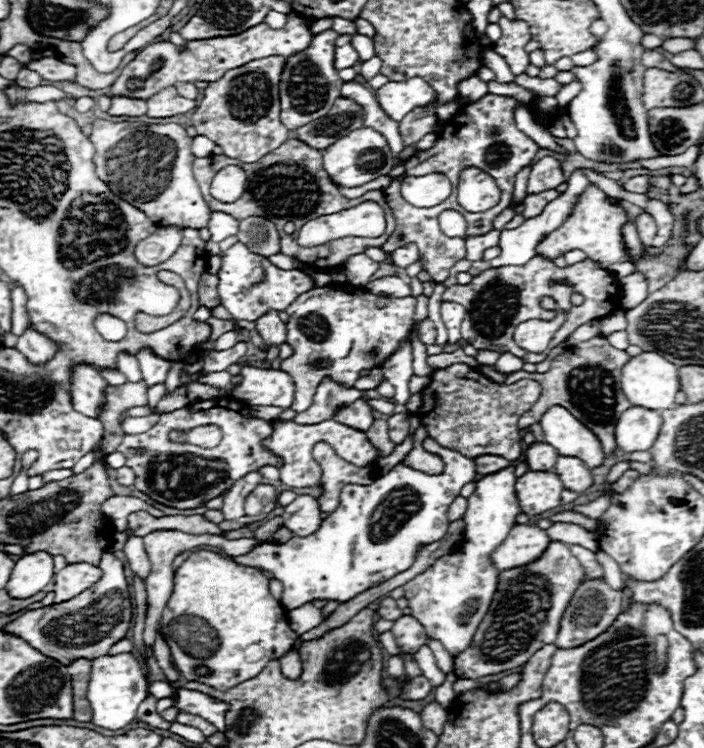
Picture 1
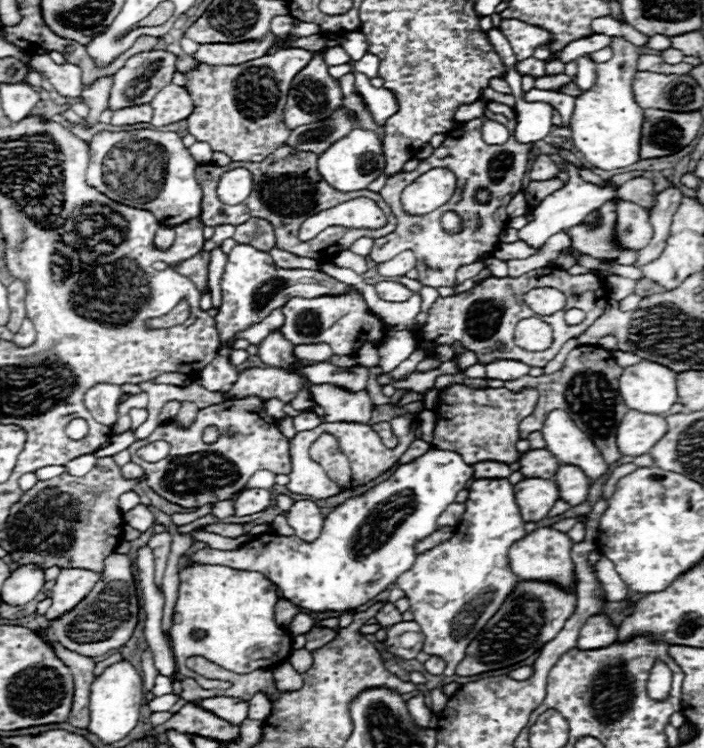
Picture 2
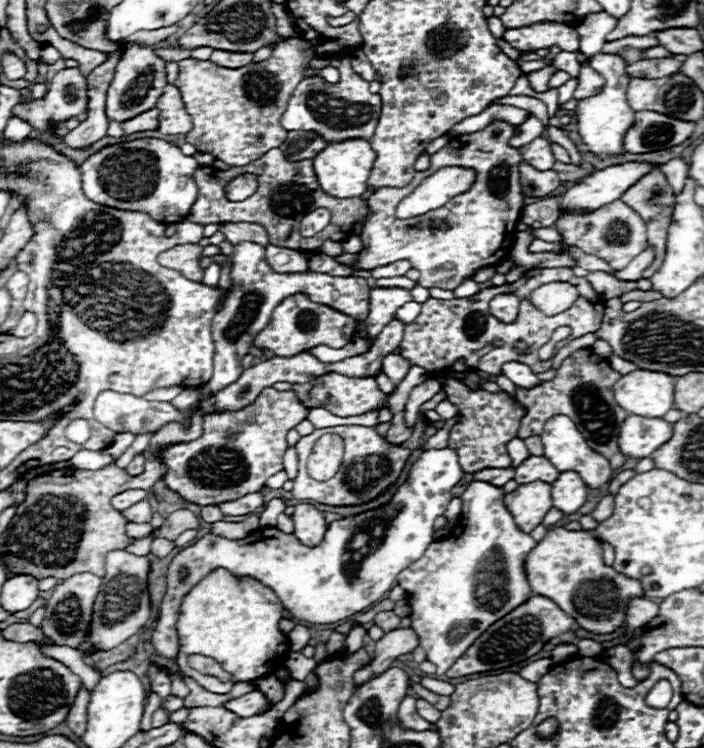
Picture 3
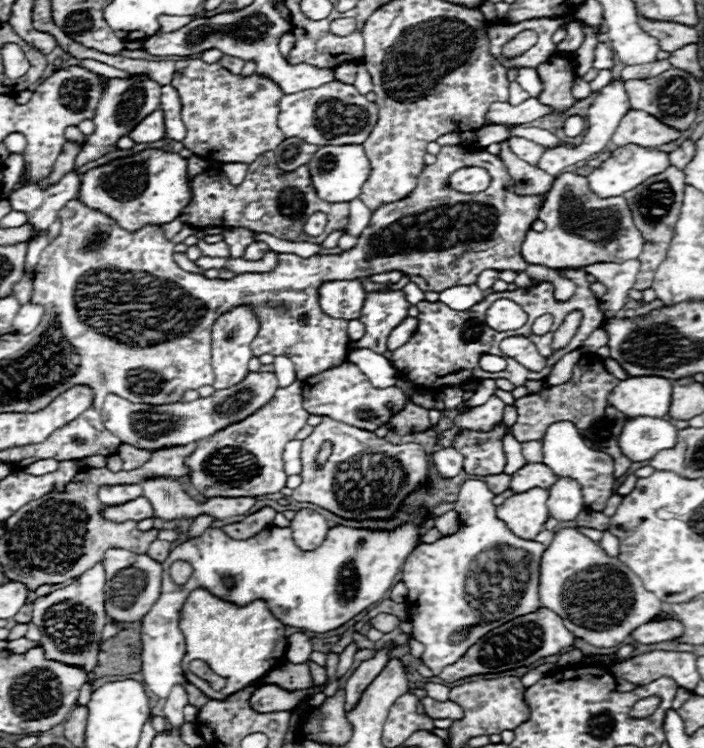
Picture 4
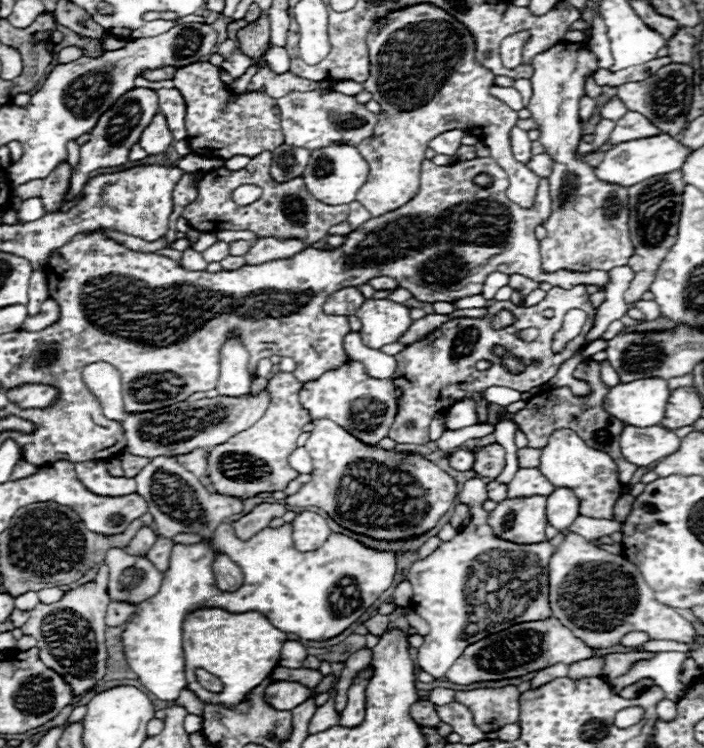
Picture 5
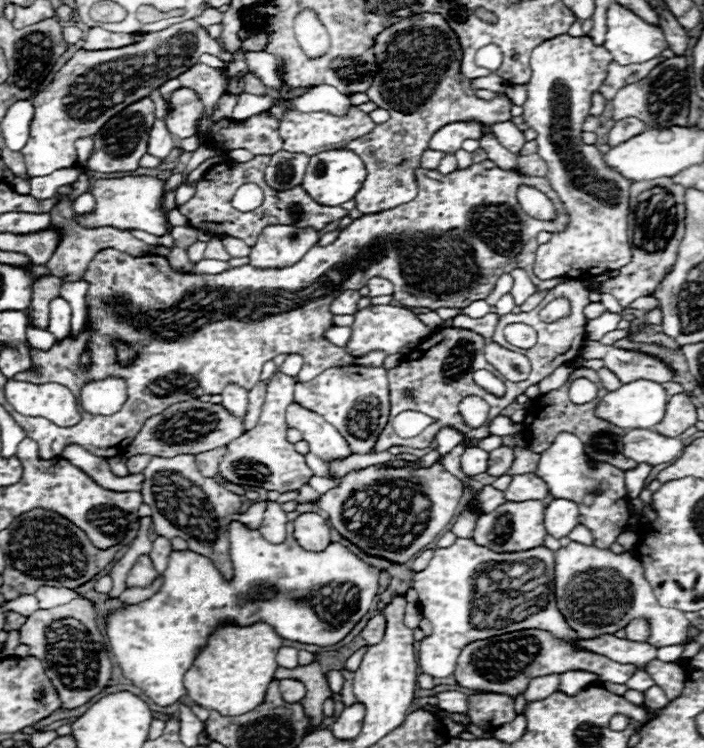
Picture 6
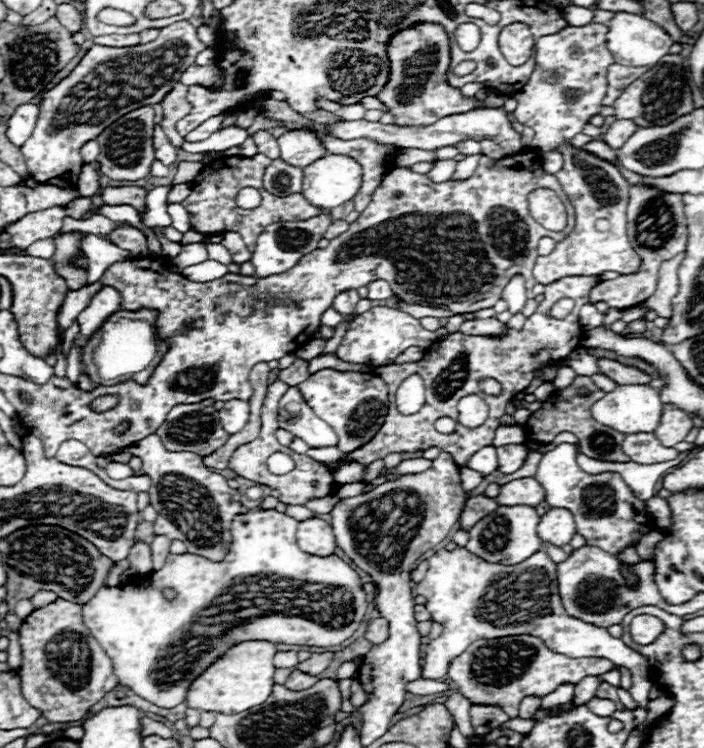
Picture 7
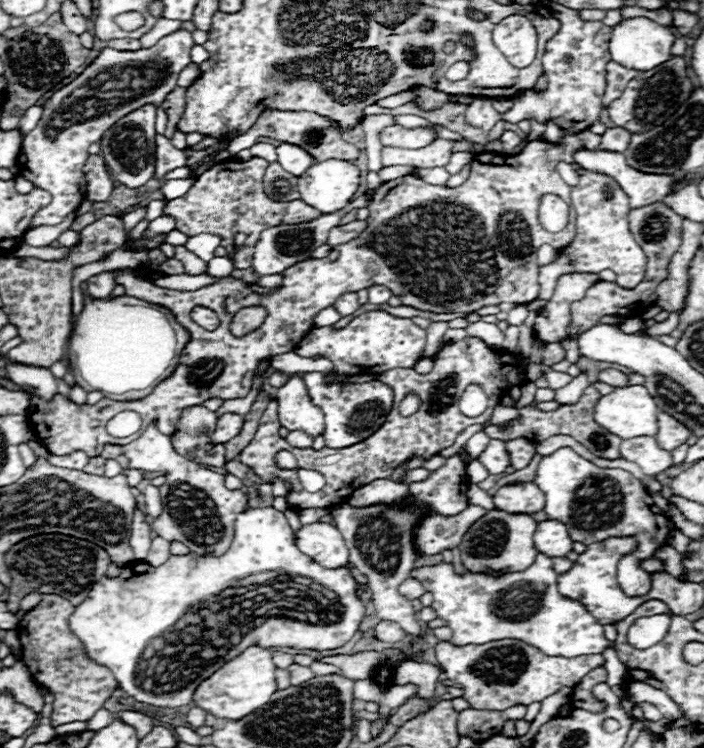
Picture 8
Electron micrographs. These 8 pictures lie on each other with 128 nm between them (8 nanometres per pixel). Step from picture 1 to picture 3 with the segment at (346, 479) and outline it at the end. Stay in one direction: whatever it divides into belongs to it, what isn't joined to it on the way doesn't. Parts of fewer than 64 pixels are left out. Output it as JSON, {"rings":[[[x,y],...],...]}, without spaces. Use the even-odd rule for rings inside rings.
{"rings":[[[324,434],[318,438],[310,458],[308,458],[308,474],[314,480],[328,480],[334,476],[342,464],[344,443],[337,434]]]}

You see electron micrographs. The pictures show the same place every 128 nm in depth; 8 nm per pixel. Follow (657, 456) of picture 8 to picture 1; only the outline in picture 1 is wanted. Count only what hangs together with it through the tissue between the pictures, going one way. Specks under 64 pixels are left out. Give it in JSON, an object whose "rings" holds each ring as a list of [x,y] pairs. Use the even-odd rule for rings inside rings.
{"rings":[[[628,408],[616,424],[616,444],[624,452],[652,448],[662,428],[662,416],[646,408]]]}

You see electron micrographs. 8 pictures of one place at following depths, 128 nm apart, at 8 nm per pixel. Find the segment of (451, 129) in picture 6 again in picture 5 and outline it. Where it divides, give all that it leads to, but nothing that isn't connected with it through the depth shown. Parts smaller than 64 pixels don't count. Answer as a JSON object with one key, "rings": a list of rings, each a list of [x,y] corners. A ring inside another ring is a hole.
{"rings":[[[456,128],[456,130],[448,130],[440,136],[436,136],[432,142],[430,142],[430,148],[436,152],[436,154],[446,154],[446,156],[454,156],[456,150],[460,148],[460,138],[464,136],[464,130]]]}

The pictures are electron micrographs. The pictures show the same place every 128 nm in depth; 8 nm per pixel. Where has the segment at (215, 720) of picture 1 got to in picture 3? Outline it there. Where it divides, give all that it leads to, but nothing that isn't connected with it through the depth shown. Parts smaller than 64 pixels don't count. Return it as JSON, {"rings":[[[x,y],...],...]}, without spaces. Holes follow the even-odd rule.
{"rings":[[[254,690],[254,692],[248,692],[246,696],[242,696],[238,700],[230,700],[224,706],[230,708],[232,712],[236,712],[238,716],[246,718],[246,716],[256,716],[256,714],[266,712],[270,708],[270,702],[260,690]]]}

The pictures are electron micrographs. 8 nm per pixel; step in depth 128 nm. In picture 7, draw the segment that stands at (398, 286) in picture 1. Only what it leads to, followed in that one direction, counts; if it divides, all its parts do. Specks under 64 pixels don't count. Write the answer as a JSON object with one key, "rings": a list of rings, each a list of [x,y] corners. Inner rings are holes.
{"rings":[[[376,306],[370,308],[368,312],[360,314],[358,318],[352,320],[350,328],[346,330],[336,356],[342,362],[352,362],[352,364],[366,364],[366,366],[388,366],[394,364],[396,358],[410,346],[420,346],[428,348],[432,342],[438,340],[436,332],[428,332],[420,326],[420,320],[400,312],[398,308],[388,308],[388,306]]]}

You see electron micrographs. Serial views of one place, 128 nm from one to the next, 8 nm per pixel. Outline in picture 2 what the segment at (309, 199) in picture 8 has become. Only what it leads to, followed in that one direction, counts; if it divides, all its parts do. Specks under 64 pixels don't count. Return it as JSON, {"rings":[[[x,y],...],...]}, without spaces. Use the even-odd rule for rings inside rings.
{"rings":[[[354,128],[348,136],[332,144],[326,152],[318,156],[318,172],[322,178],[340,192],[354,192],[354,190],[366,190],[370,182],[374,182],[384,170],[384,152],[382,152],[382,140],[372,130]]]}

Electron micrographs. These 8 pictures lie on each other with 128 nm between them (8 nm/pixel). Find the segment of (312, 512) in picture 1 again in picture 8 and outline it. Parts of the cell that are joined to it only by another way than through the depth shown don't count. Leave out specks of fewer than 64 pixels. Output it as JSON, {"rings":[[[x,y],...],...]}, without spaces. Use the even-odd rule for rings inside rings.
{"rings":[[[314,522],[314,524],[302,526],[296,538],[296,546],[324,568],[350,566],[344,538],[332,524]]]}

